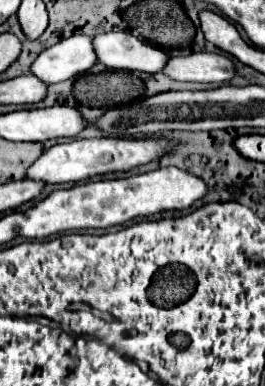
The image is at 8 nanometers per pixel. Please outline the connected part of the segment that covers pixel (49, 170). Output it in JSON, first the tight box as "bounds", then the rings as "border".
{"bounds":[27,139,171,183],"border":[[[79,139],[69,143],[59,143],[51,149],[47,149],[29,169],[27,179],[43,181],[43,183],[77,183],[95,175],[115,173],[115,171],[129,171],[133,167],[145,165],[161,155],[165,155],[171,149],[171,145],[165,139]]]}

